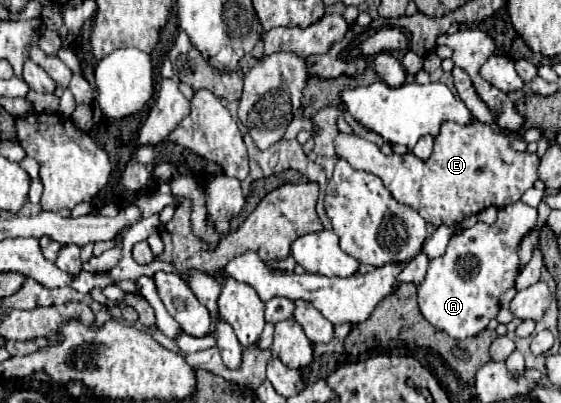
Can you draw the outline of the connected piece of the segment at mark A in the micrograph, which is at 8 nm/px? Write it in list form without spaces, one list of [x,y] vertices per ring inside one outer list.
[[[522,201],[498,211],[494,225],[478,221],[462,235],[454,235],[442,257],[432,259],[424,283],[418,287],[418,305],[428,323],[454,339],[466,339],[480,333],[490,319],[498,315],[498,297],[514,285],[520,271],[518,245],[536,225],[538,211]]]

